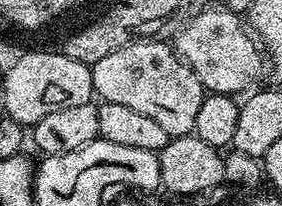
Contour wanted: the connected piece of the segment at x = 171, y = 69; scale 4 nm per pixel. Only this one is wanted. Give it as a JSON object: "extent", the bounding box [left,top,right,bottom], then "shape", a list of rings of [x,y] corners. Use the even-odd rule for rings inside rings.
{"extent":[90,39,204,138],"shape":[[[139,39],[105,55],[90,69],[94,91],[102,102],[117,102],[152,118],[173,138],[189,136],[196,126],[196,113],[204,89],[200,78],[179,58],[169,43]]]}

